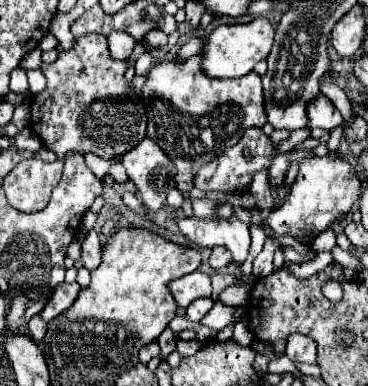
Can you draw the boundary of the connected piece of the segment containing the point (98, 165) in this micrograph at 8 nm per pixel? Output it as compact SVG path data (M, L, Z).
M90 153L90 155L86 155L86 165L90 167L90 171L98 177L98 179L102 179L106 173L108 173L108 167L112 165L112 163L120 162L119 156L116 159L106 160L102 157L96 157L94 153Z

